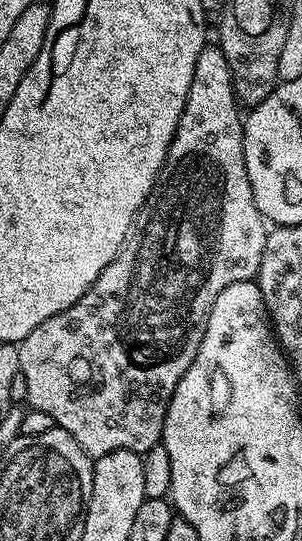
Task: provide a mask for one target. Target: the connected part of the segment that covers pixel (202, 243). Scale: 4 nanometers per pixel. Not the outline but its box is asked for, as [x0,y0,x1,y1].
[18,46,270,457]

